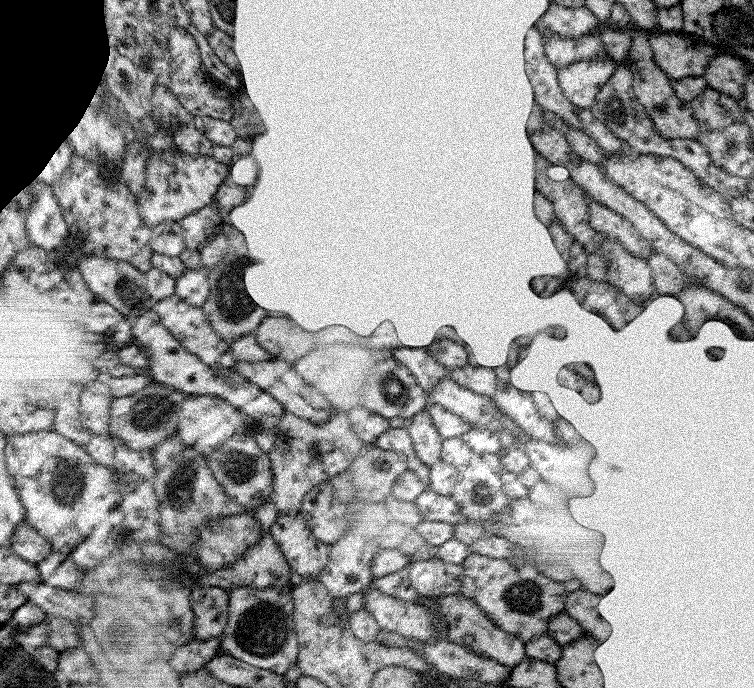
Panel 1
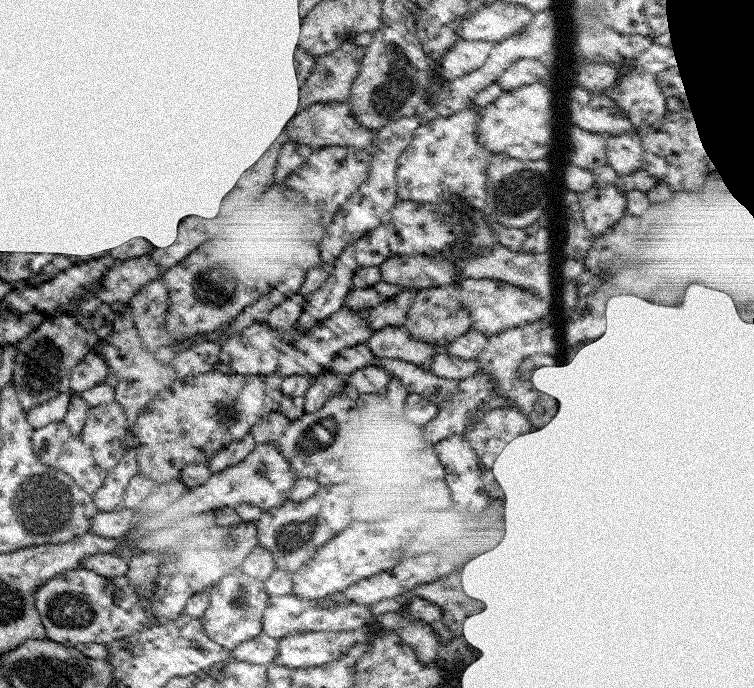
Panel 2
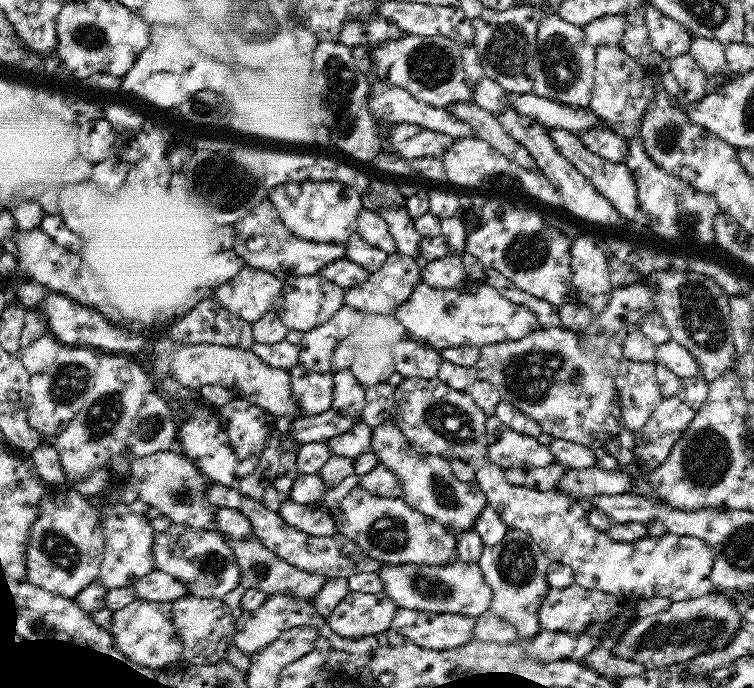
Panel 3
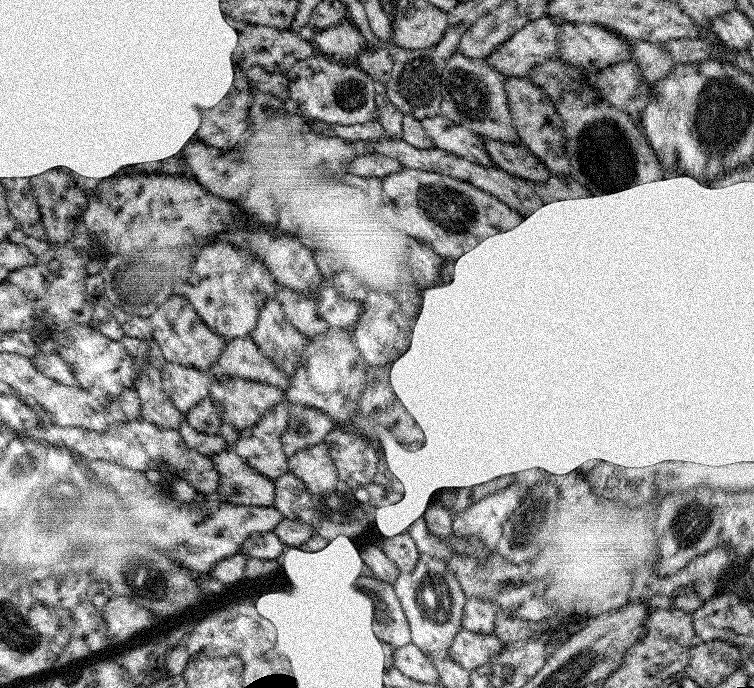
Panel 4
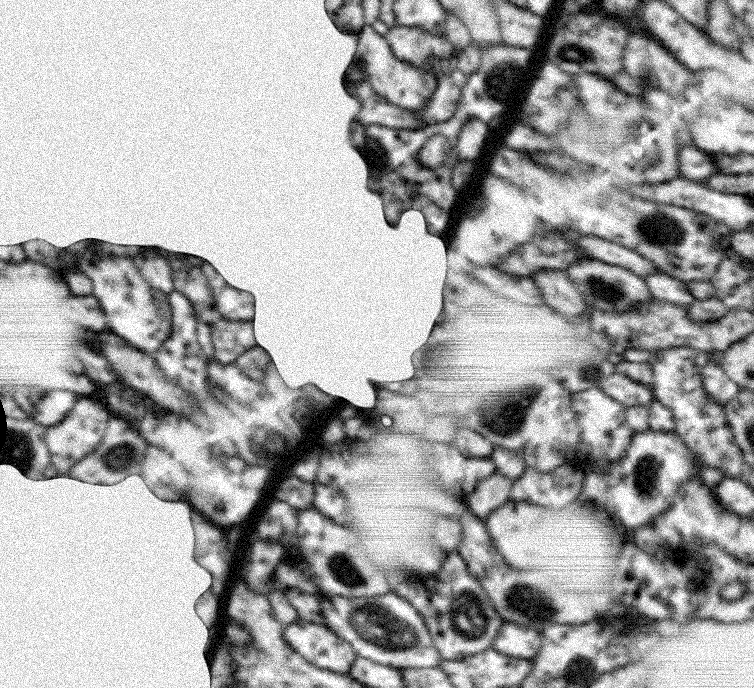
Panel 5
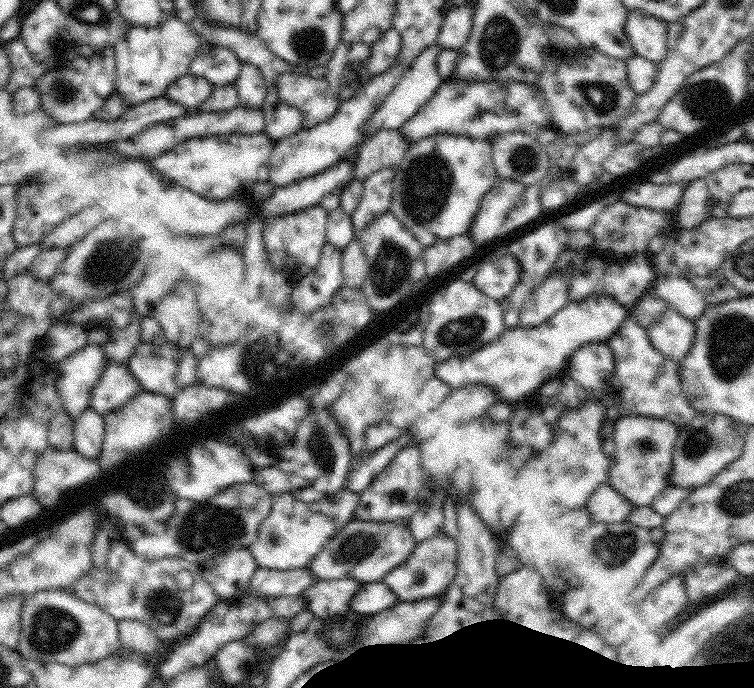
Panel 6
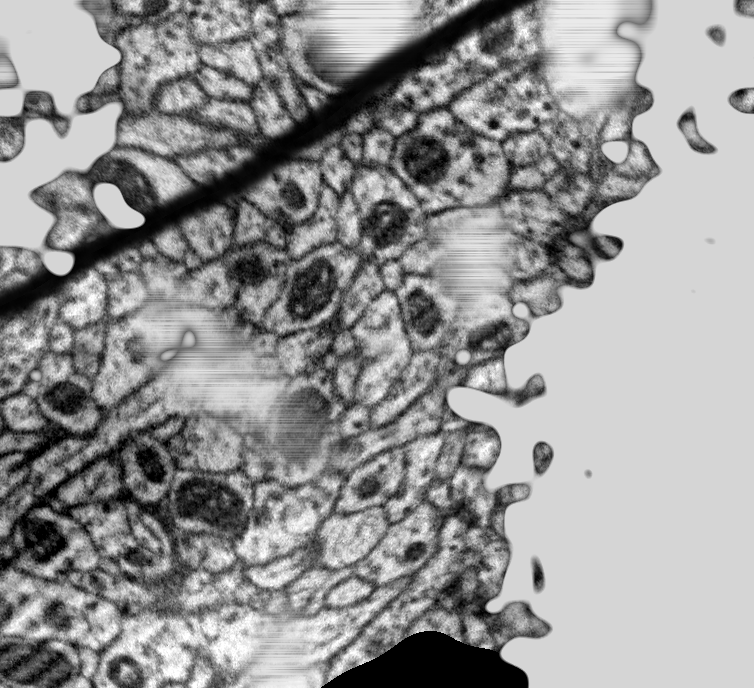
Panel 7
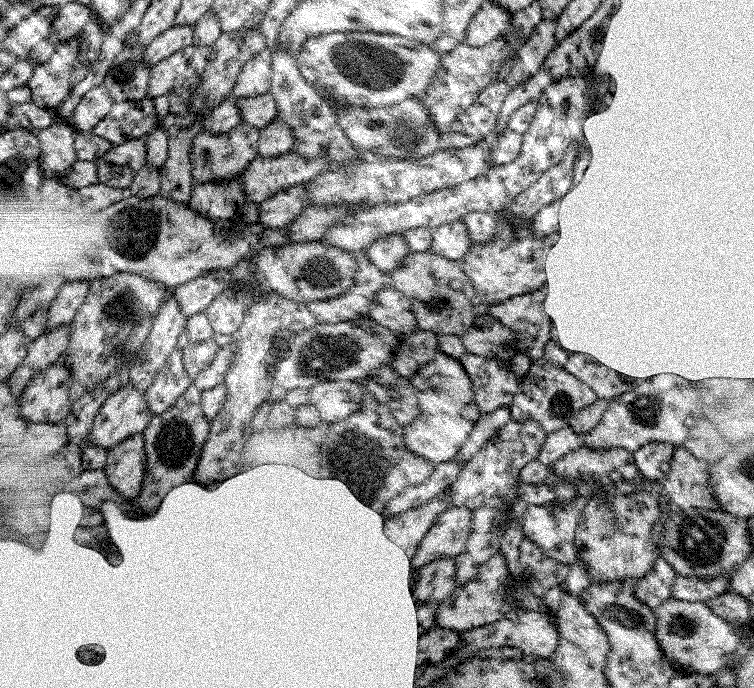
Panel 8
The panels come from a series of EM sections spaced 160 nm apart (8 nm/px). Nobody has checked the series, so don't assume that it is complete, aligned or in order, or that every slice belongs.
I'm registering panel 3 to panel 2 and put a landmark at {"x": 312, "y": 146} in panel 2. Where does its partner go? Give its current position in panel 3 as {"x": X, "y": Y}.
{"x": 413, "y": 158}

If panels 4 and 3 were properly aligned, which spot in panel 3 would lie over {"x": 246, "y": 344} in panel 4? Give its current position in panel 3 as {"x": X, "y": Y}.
{"x": 321, "y": 256}

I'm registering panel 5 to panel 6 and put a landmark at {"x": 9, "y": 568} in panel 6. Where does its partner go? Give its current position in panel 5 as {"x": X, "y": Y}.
{"x": 724, "y": 614}

